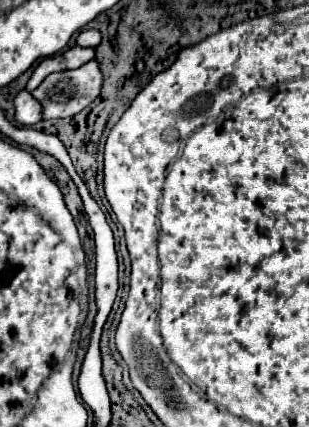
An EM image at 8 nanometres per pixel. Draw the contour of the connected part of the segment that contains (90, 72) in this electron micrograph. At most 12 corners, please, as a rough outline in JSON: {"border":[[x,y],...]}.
{"border":[[96,59],[48,75],[32,95],[44,119],[66,119],[102,89]]}

